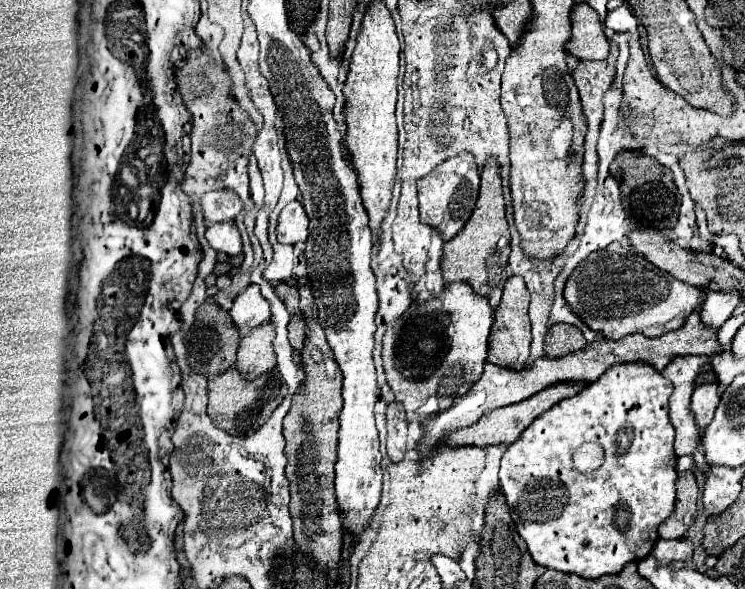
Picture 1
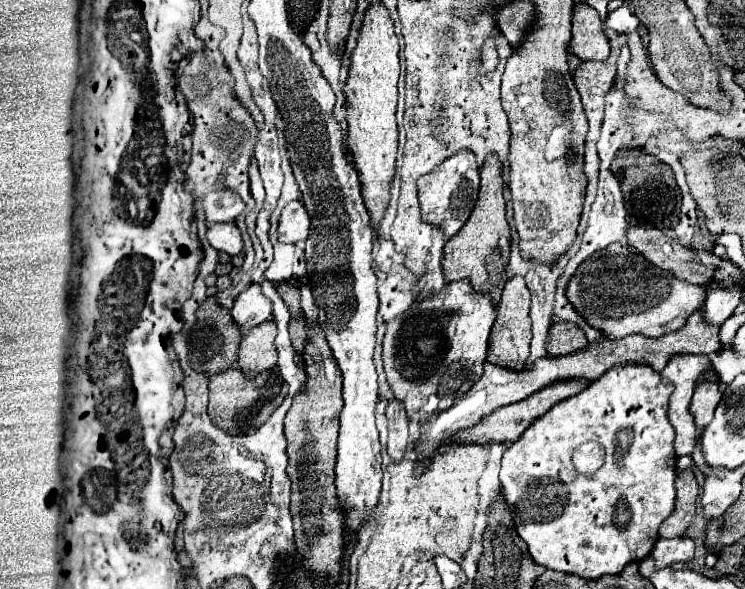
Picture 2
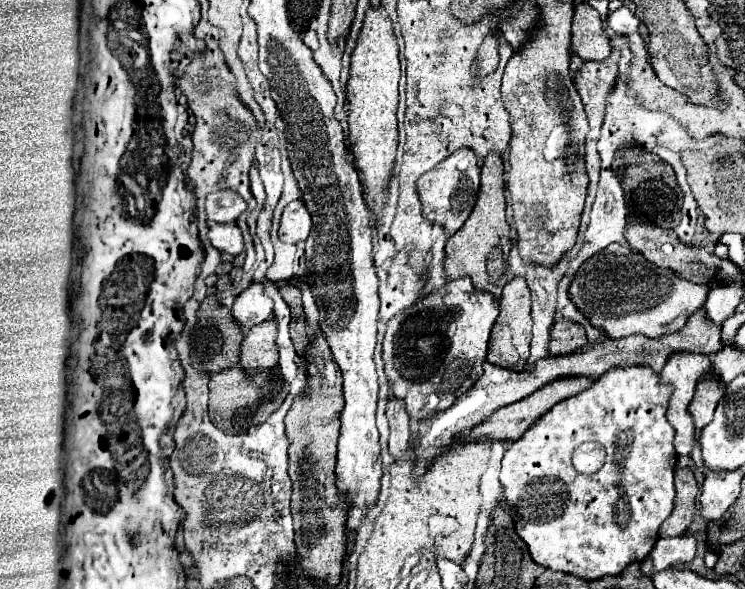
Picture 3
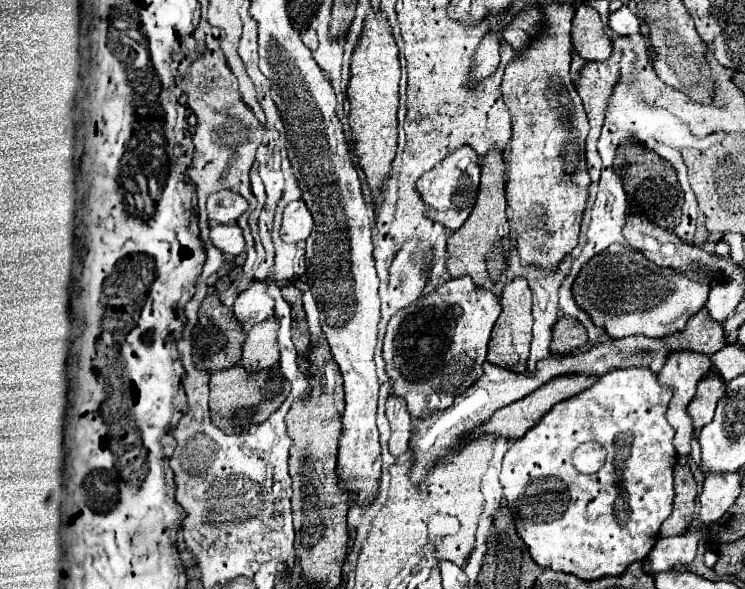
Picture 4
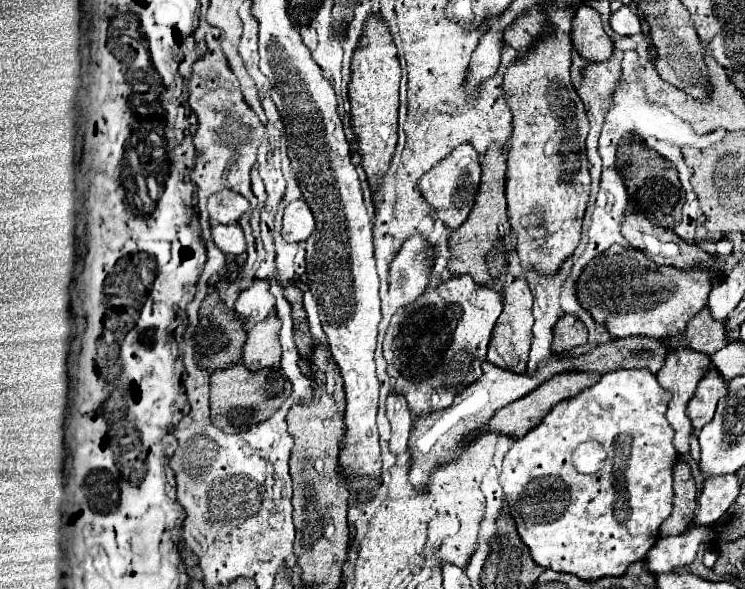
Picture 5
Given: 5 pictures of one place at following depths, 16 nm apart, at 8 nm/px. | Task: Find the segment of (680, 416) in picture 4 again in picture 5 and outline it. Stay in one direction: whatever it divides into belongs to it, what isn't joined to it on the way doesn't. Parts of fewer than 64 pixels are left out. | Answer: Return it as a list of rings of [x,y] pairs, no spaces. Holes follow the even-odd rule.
[[[682,346],[682,348],[674,348],[667,353],[660,372],[656,374],[660,386],[666,388],[666,390],[672,394],[672,398],[670,398],[670,402],[668,402],[666,418],[668,418],[670,426],[672,426],[674,432],[676,432],[676,436],[674,436],[674,446],[676,446],[676,450],[678,450],[680,454],[686,454],[686,452],[690,450],[690,444],[688,444],[688,442],[690,442],[690,434],[692,434],[692,424],[690,424],[690,420],[688,420],[688,416],[686,416],[686,404],[688,404],[688,400],[692,398],[692,394],[694,394],[694,390],[696,390],[696,384],[700,382],[700,378],[702,378],[702,374],[706,372],[708,364],[710,364],[708,355],[700,354],[700,352],[692,352],[692,348],[684,348],[684,346]]]

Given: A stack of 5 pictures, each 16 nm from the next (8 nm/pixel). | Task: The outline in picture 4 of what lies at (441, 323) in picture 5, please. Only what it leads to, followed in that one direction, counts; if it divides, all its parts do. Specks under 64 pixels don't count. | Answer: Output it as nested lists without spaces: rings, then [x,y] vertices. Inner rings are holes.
[[[460,276],[460,278],[446,280],[440,288],[432,292],[422,294],[414,304],[402,308],[390,320],[388,332],[384,336],[386,374],[392,380],[394,394],[406,398],[412,418],[422,418],[436,410],[448,408],[452,400],[460,392],[464,392],[464,388],[472,386],[482,376],[482,362],[486,360],[490,332],[502,310],[500,300],[502,298],[490,292],[488,288],[476,286],[470,276]]]

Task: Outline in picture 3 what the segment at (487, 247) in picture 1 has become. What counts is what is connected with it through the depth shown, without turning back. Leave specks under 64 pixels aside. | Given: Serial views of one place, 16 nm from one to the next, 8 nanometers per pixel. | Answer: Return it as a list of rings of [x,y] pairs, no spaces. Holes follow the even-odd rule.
[[[490,152],[482,160],[482,184],[478,192],[476,206],[470,214],[470,218],[464,222],[464,228],[460,232],[452,234],[446,242],[446,274],[448,280],[456,280],[462,276],[470,276],[476,288],[488,290],[494,296],[502,294],[504,284],[508,282],[508,254],[514,246],[510,238],[510,226],[506,220],[506,200],[504,200],[504,162],[502,156],[496,156],[496,152]]]

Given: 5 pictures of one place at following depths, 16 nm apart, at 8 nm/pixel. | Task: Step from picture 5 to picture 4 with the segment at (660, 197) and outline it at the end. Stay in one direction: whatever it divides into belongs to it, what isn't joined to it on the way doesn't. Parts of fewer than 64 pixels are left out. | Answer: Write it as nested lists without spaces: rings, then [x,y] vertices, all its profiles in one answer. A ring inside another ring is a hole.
[[[630,140],[618,146],[616,150],[616,172],[622,174],[624,188],[628,194],[630,212],[640,212],[648,218],[652,218],[662,228],[674,228],[680,224],[682,216],[682,204],[684,204],[684,192],[680,188],[680,182],[676,178],[676,170],[670,162],[660,158],[656,152],[648,150],[638,140]]]

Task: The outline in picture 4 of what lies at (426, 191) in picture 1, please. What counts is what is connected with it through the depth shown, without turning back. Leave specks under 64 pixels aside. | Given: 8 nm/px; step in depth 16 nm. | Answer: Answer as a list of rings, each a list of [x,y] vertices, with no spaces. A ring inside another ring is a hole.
[[[460,146],[452,152],[452,156],[446,156],[436,168],[426,172],[418,180],[418,190],[422,194],[422,200],[428,204],[428,216],[434,222],[442,222],[450,232],[458,230],[464,220],[468,218],[480,184],[480,164],[478,154],[472,146]]]

